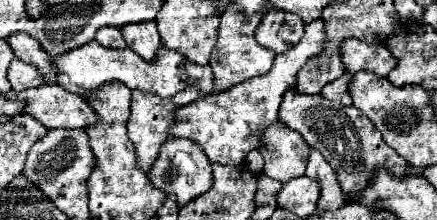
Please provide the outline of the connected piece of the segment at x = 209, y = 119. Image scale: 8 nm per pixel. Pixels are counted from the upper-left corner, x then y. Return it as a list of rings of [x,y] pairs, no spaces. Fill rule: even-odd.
[[[323,19],[305,25],[305,33],[301,41],[287,53],[277,55],[273,67],[263,77],[255,77],[251,81],[243,81],[223,93],[207,95],[197,99],[185,107],[175,111],[175,123],[171,127],[169,139],[191,139],[195,141],[211,163],[219,165],[241,165],[249,151],[253,151],[259,143],[263,131],[277,119],[277,109],[283,101],[283,93],[297,83],[297,71],[305,65],[305,61],[323,51],[325,23]]]

